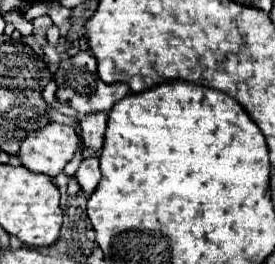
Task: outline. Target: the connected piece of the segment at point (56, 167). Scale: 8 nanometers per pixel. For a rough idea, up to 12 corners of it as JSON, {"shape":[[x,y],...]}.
{"shape":[[50,122],[26,136],[20,162],[58,176],[78,150],[74,128]]}

